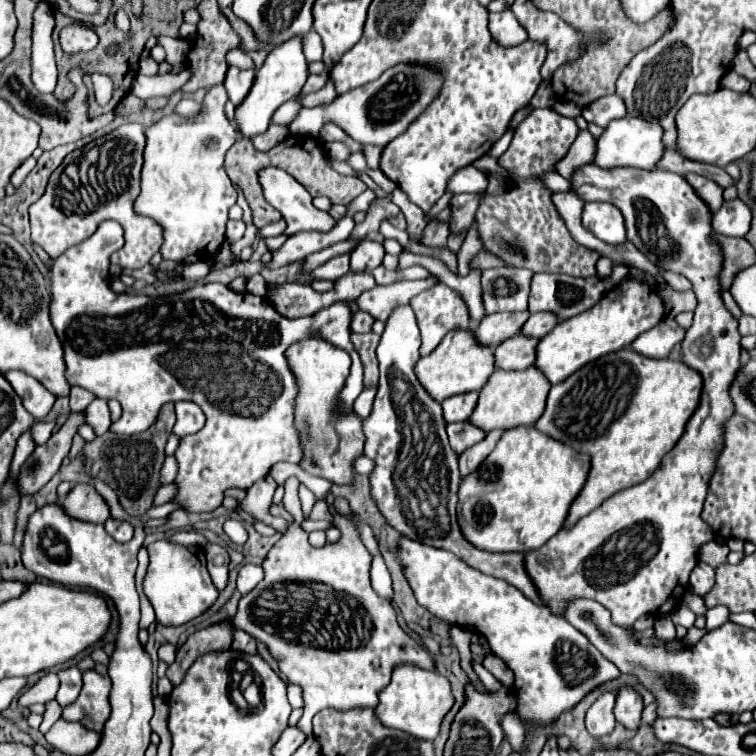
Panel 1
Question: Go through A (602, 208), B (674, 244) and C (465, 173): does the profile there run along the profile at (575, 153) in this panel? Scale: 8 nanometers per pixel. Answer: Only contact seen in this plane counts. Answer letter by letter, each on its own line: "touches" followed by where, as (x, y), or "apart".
A: apart
B: touches (580, 167)
C: apart

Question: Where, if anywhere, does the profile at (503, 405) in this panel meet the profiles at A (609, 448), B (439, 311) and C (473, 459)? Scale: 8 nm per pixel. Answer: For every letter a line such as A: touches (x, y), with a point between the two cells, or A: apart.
A: touches (545, 405)
B: apart
C: touches (495, 429)

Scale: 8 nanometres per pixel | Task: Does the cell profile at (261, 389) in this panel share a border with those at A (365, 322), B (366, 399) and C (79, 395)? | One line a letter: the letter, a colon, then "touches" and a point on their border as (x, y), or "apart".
A: touches (350, 324)
B: touches (355, 399)
C: touches (84, 389)

